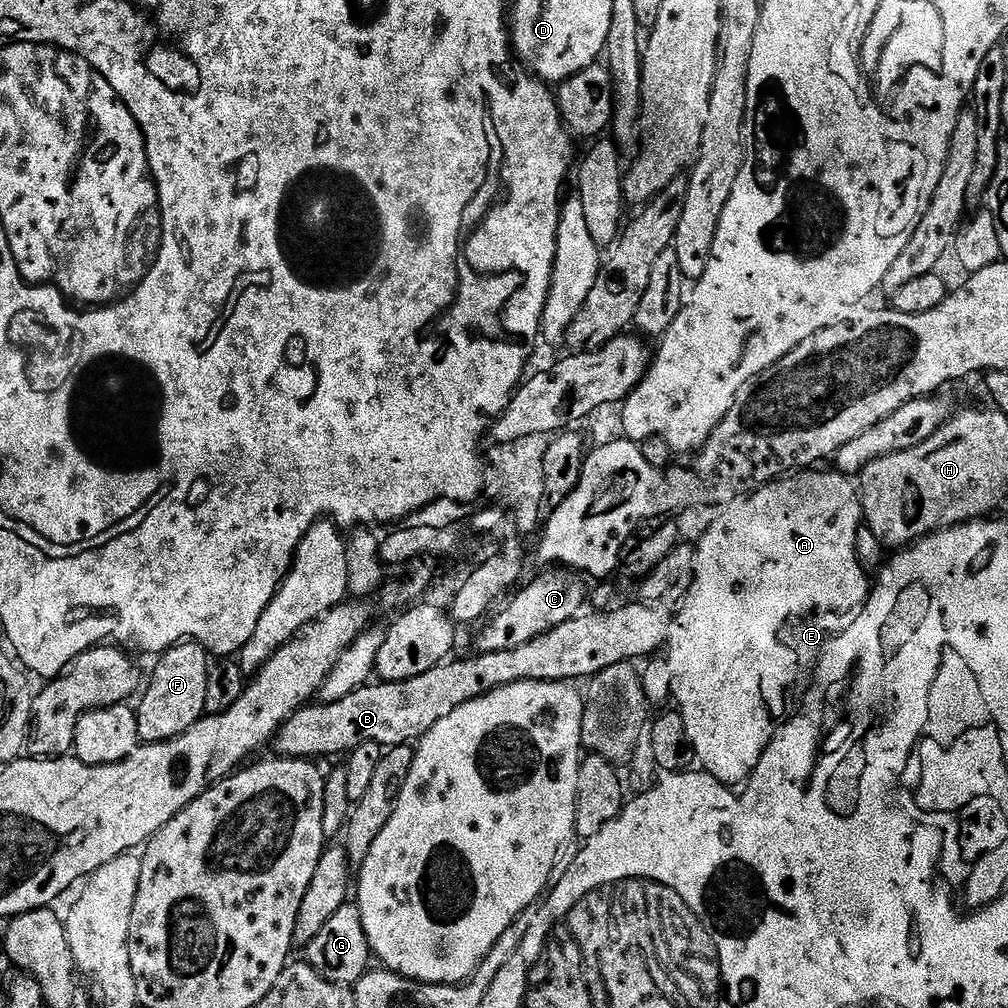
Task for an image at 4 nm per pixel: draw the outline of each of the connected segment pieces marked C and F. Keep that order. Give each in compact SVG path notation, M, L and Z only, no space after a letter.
M568 570L544 571L548 572L542 573L537 580L530 581L528 585L525 583L515 593L517 596L483 625L485 628L476 636L477 653L515 650L525 642L534 642L534 638L554 630L554 626L562 626L562 622L570 622L575 616L581 615L583 608L580 607L583 606L584 600L586 604L586 592L584 596L579 582L575 580L577 577Z
M181 642L167 648L157 660L160 661L157 662L152 677L149 680L147 677L140 708L135 709L138 734L144 744L163 744L175 736L181 736L205 715L207 678L210 671L210 656L205 648L195 642Z

